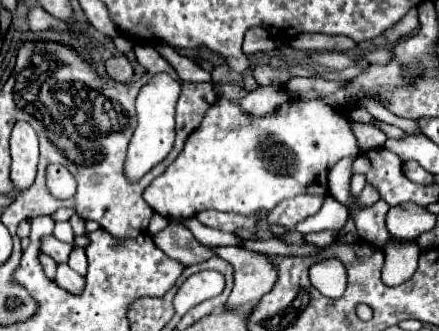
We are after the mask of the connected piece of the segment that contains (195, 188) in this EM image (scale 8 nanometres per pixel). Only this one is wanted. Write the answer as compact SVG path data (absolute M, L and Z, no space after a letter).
M320 97L314 99L290 99L280 105L276 111L254 117L252 113L244 113L238 103L228 99L220 99L216 105L208 109L200 127L188 135L184 149L176 157L176 161L156 177L142 193L142 199L168 221L184 221L196 217L204 209L216 209L224 213L238 213L244 217L254 217L260 211L270 213L280 201L298 197L298 195L316 195L322 197L324 203L317 213L299 223L297 231L308 234L319 231L340 231L348 223L348 209L340 205L328 191L328 173L340 157L358 155L356 137L350 131L348 121L338 115L336 109L326 105Z

